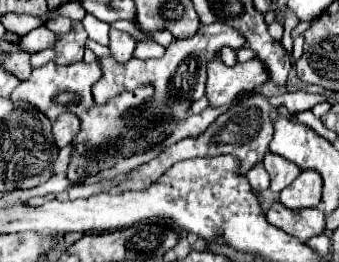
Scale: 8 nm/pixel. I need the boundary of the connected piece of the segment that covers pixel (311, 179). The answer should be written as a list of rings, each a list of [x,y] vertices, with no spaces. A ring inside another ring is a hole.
[[[302,171],[292,181],[292,185],[282,189],[278,201],[294,211],[294,209],[318,207],[320,205],[320,197],[322,197],[322,181],[320,181],[318,173]]]

